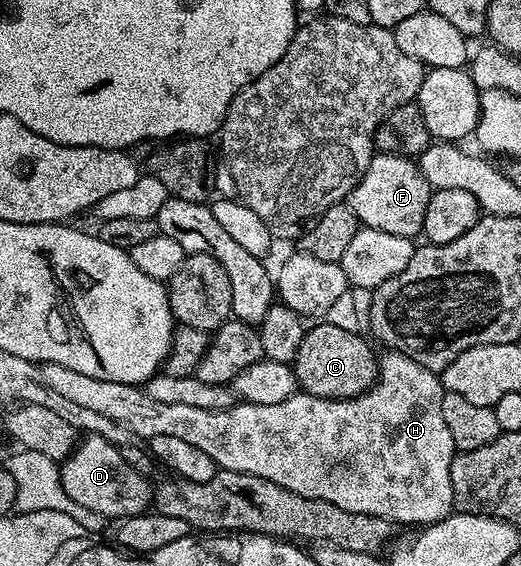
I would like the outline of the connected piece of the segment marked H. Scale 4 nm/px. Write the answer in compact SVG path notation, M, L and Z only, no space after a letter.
M385 352L378 361L375 385L357 397L335 401L298 391L282 403L237 403L218 411L206 411L206 407L189 407L183 403L157 403L144 393L143 388L93 379L70 367L62 367L62 363L43 362L39 366L39 377L56 394L96 414L106 415L114 423L128 428L136 439L175 435L210 455L220 469L258 475L262 479L270 479L270 483L278 483L278 487L286 487L286 491L294 491L310 499L326 499L326 503L334 503L346 511L378 515L393 523L401 521L404 525L423 527L444 520L454 509L450 463L458 450L442 420L442 399L446 390L437 374L405 353Z

